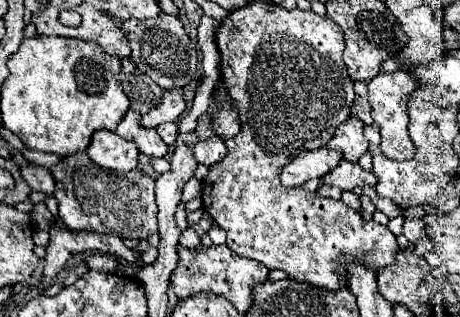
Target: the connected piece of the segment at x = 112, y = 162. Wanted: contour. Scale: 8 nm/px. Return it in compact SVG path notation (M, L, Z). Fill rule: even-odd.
M99 130L93 134L93 140L87 148L87 154L101 168L127 172L127 170L133 170L137 166L139 150L135 148L133 142L123 140L115 132Z

